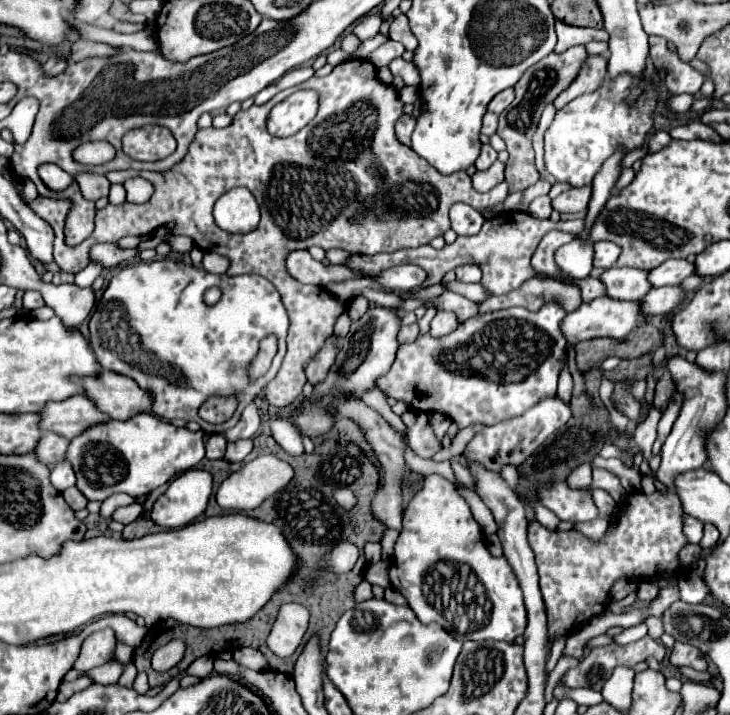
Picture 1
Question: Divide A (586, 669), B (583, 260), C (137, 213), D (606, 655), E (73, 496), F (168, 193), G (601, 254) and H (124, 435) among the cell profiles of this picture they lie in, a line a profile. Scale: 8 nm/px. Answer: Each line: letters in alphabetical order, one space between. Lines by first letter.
A D
B
C F
E
G
H

